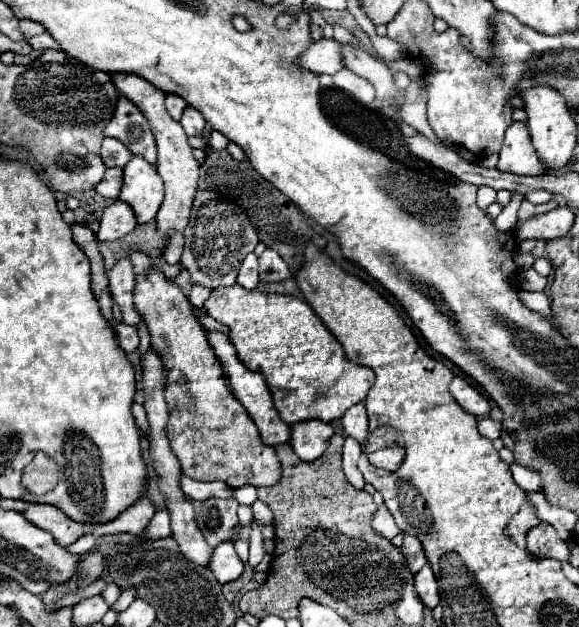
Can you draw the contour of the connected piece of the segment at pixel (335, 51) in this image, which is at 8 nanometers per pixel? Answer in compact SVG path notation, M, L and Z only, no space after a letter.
M321 39L309 47L309 51L301 57L301 67L313 73L327 73L335 75L345 65L341 61L341 49L349 43L341 43L337 39Z

